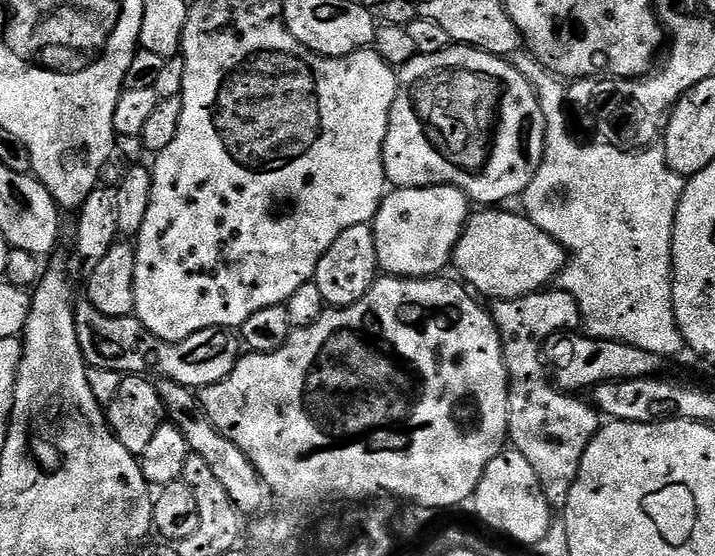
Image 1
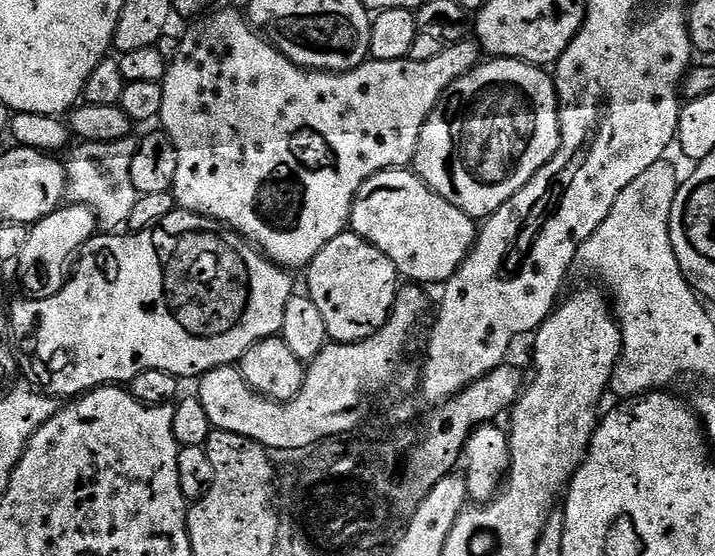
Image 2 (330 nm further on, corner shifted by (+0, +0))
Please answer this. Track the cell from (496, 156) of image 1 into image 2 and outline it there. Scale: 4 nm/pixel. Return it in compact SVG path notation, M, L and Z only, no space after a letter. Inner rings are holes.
M488 58L458 78L434 106L422 126L414 171L432 192L458 206L467 216L487 218L522 190L554 158L560 145L560 103L551 75L521 60Z

